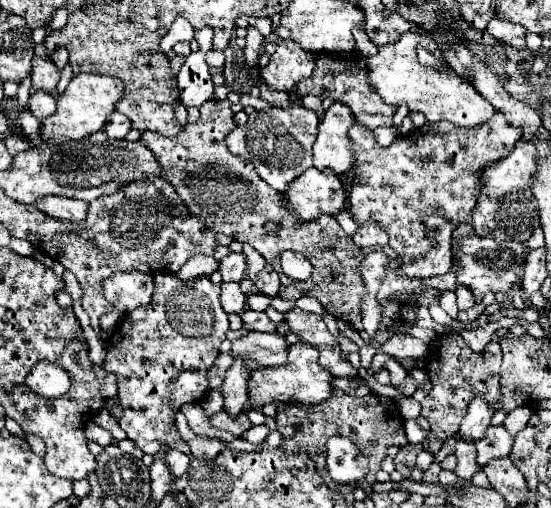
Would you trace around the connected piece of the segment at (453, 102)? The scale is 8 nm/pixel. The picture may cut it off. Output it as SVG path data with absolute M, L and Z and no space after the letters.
M405 32L397 42L379 46L379 52L375 56L367 58L367 80L373 92L381 96L381 100L389 106L409 106L409 116L415 112L421 112L429 122L449 120L455 126L477 126L491 118L493 106L461 76L457 76L451 68L447 70L431 70L429 66L421 66L417 62L417 44L427 46L427 50L433 50L433 54L443 60L441 50L431 40L429 34L421 36L415 32Z

